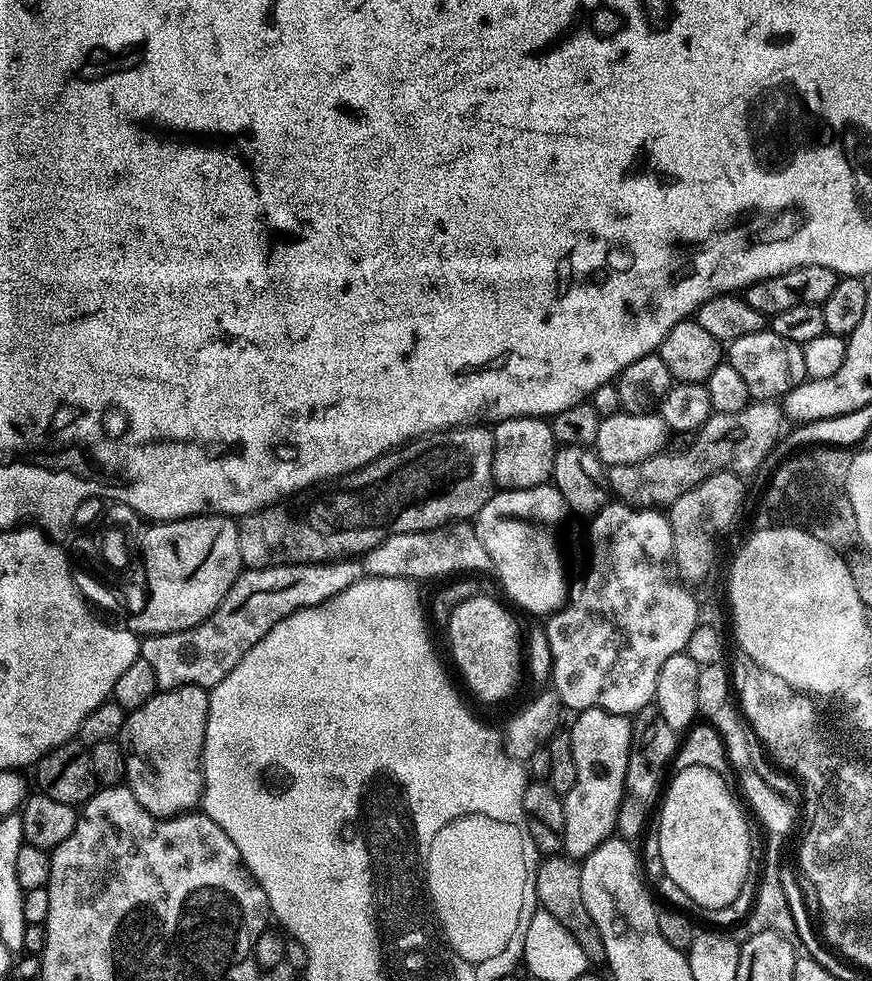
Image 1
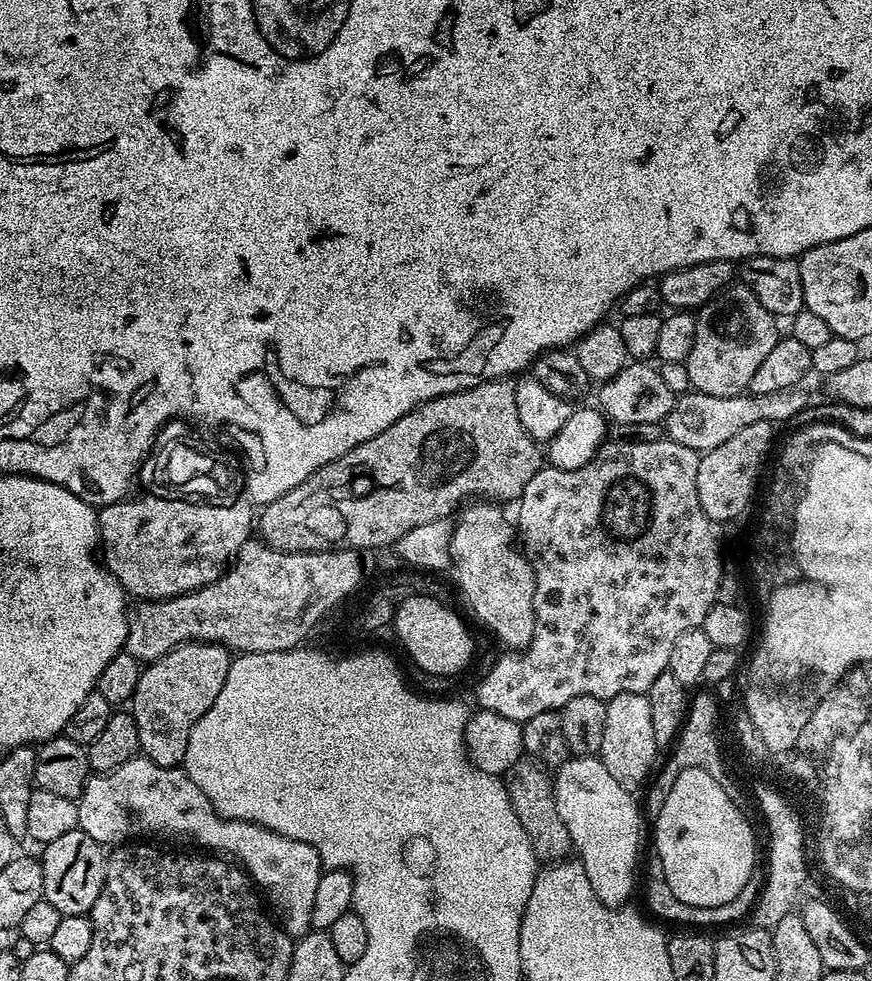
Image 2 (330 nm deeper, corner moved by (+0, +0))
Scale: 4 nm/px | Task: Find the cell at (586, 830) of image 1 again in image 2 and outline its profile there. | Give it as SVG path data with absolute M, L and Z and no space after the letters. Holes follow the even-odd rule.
M645 693L618 694L606 703L606 730L602 734L602 746L598 758L610 770L622 787L636 790L640 783L653 775L652 763L656 760L658 745L654 738L654 722L650 715L650 702Z

